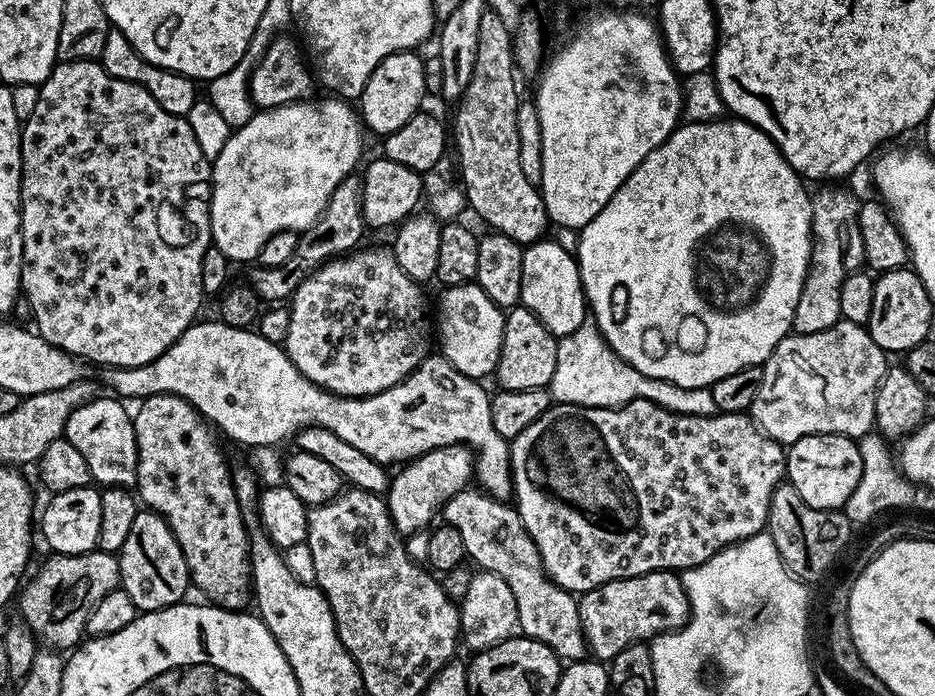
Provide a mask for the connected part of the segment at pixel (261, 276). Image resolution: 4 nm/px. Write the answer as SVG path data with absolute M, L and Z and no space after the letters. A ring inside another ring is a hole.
M352 173L339 183L331 195L327 209L316 220L313 227L301 233L298 250L289 262L282 267L255 267L254 272L248 277L249 283L261 301L268 304L278 304L287 301L297 286L299 286L309 273L315 272L321 265L328 263L333 258L338 258L359 247L366 225L364 212L361 210L362 194L364 193L363 177L359 173Z

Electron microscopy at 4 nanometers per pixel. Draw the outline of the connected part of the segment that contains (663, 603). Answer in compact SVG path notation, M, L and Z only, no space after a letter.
M672 570L606 582L601 588L583 593L578 603L589 653L600 662L610 662L628 644L651 642L664 632L676 631L690 615L683 579Z

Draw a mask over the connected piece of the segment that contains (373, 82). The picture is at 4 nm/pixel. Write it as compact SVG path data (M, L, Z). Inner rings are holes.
M415 51L395 52L385 58L370 74L364 93L358 101L358 112L363 123L381 137L389 136L398 126L406 126L413 114L421 111L420 99L426 96L424 90L424 60L416 57Z

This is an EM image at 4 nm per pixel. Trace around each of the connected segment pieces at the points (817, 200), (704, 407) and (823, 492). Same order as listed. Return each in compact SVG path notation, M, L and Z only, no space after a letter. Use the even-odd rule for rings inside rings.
M820 186L817 192L811 193L812 257L808 263L802 294L798 294L798 306L794 306L792 332L797 336L830 330L830 326L840 321L838 294L842 290L842 282L846 282L851 272L861 271L864 264L862 230L858 226L861 201L856 200L854 193L836 187L840 186Z
M585 322L574 334L559 337L556 345L556 369L550 373L551 399L558 404L577 404L587 408L620 408L635 400L649 400L659 408L691 416L715 416L711 388L674 386L655 380L630 366L604 340L595 323Z
M814 434L798 438L786 452L786 480L802 494L806 506L822 510L843 509L862 477L862 457L857 441L838 434Z

